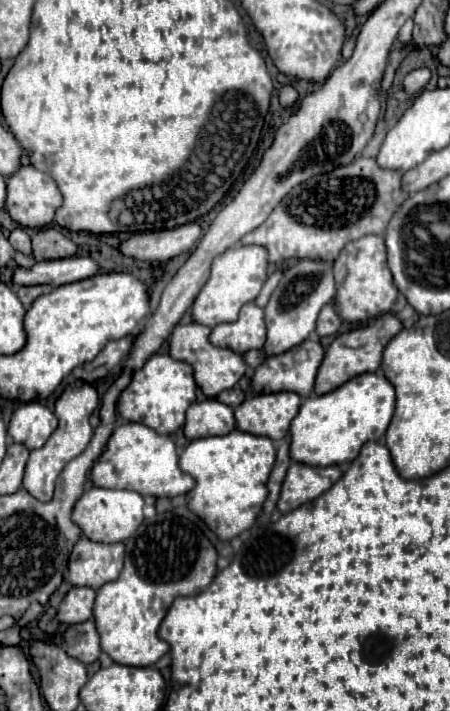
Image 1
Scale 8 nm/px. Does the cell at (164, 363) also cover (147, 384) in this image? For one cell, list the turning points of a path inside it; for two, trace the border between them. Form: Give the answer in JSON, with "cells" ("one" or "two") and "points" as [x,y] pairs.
{"cells":"one","points":[[168,370],[155,379]]}

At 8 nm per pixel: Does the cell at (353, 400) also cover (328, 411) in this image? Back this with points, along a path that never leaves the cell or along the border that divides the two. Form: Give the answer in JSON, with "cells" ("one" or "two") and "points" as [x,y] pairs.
{"cells":"one","points":[[340,407]]}

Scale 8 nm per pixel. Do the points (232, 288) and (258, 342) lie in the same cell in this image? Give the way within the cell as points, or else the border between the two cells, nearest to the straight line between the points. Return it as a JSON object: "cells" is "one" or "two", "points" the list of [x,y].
{"cells":"two","points":[[211,329],[218,326],[218,324],[235,322],[238,319],[242,306],[244,306],[244,304],[248,304],[248,302],[254,302]]}

